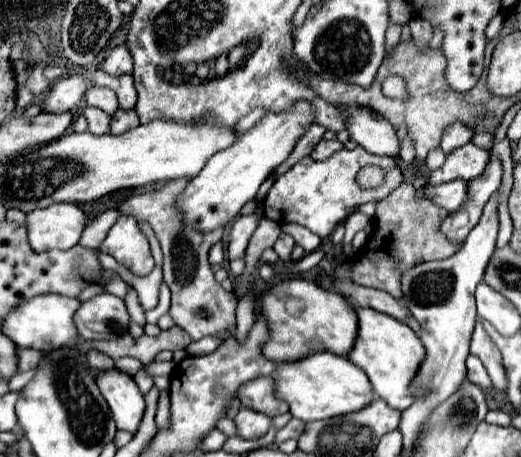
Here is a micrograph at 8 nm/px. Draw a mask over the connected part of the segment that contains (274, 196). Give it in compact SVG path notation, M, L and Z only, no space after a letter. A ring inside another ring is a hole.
M357 146L355 150L341 148L339 152L335 152L333 156L325 158L321 162L313 160L311 156L301 158L291 170L287 170L285 174L281 174L275 180L275 184L271 186L271 190L263 202L263 210L265 210L265 216L277 224L297 222L297 224L303 224L305 228L309 228L319 238L325 238L335 230L335 226L341 220L345 220L353 210L357 210L359 204L385 198L401 182L403 182L403 174L401 174L401 168L395 158L369 154L361 146ZM369 164L379 166L385 174L383 184L377 188L363 188L357 184L357 172Z

